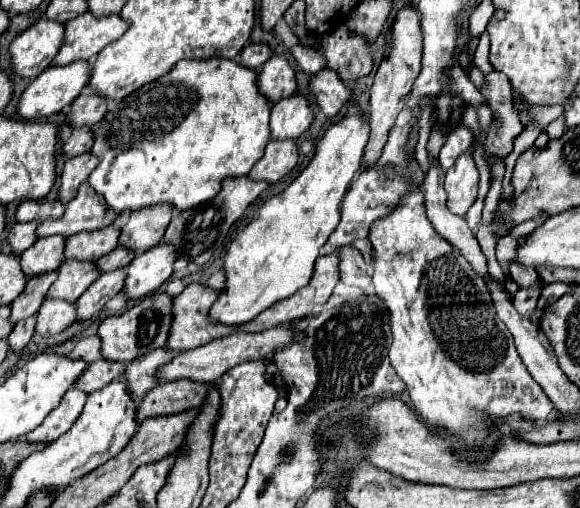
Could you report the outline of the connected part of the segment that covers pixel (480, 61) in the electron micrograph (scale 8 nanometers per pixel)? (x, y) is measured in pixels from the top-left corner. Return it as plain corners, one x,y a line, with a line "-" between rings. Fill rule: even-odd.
484,33
482,39
480,39
480,43
478,43
478,47
476,47
476,51
474,51
474,65
476,65
482,73
494,71
492,65
490,65
490,61
488,61
488,49
490,49
490,41
488,41
488,35

